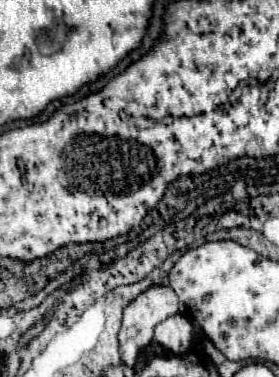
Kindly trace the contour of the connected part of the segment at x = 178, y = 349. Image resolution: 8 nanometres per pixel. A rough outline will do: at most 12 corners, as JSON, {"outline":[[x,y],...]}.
{"outline":[[174,314],[156,326],[156,342],[184,354],[192,324]]}

